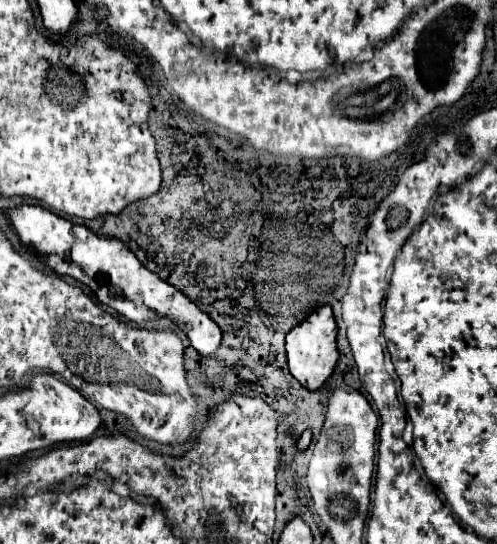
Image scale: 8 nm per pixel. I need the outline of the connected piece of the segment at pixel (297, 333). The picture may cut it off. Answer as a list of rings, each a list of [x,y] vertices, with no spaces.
[[[322,306],[314,310],[302,324],[294,326],[286,334],[286,352],[288,352],[288,364],[290,364],[290,374],[308,390],[320,390],[322,384],[330,378],[334,372],[336,360],[338,360],[338,348],[336,348],[336,332],[338,326],[332,316],[330,306]]]

